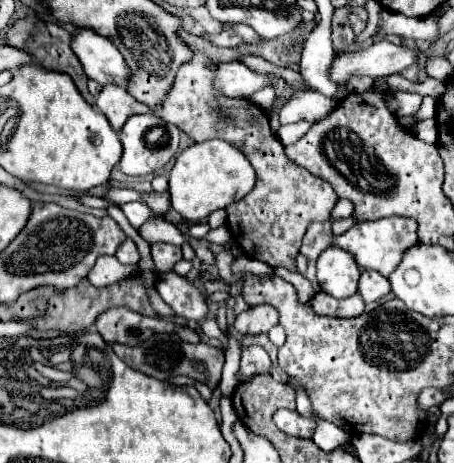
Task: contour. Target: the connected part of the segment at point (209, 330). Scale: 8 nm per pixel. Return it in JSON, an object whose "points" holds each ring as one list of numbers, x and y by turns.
{"points":[[214,319,206,320,202,324,202,331,207,336,222,341,224,351,228,348,228,340]]}

